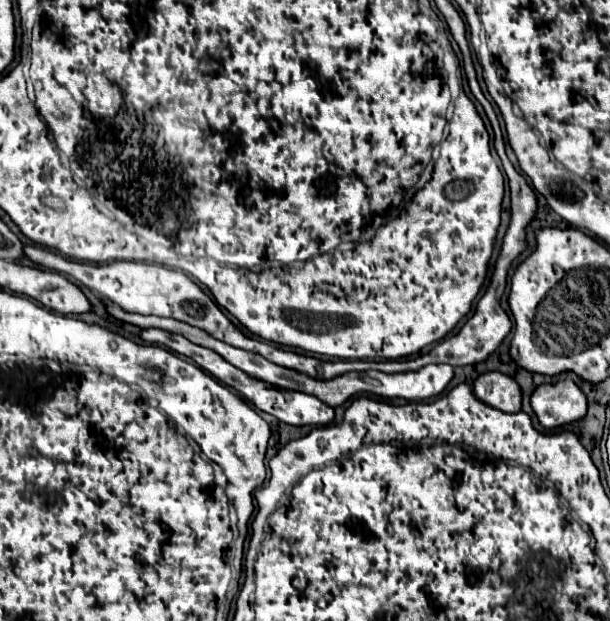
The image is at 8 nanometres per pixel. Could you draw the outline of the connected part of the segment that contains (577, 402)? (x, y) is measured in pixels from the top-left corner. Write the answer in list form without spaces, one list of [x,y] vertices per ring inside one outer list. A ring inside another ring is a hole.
[[[567,376],[555,384],[541,384],[531,396],[531,410],[543,428],[553,430],[581,420],[587,412],[587,398],[577,382]]]

